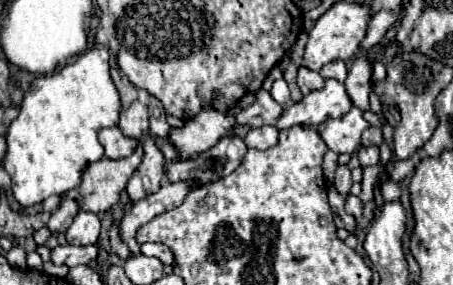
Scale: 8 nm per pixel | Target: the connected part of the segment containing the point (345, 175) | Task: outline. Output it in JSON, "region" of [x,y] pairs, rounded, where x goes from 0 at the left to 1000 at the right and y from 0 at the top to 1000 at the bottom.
{"region":[[[762,579],[762,586],[744,586],[735,649],[740,649],[740,663],[744,663],[744,677],[748,677],[753,691],[766,691],[766,684],[770,684],[775,642],[779,642],[779,635],[775,635],[775,600],[770,600],[770,586],[766,586],[766,579]]]}

